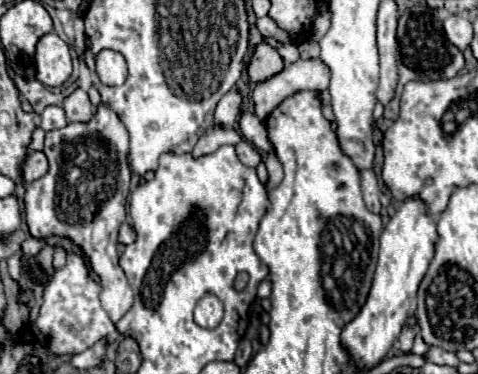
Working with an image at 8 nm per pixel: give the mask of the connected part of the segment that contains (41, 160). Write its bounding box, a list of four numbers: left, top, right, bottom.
[24,151,48,183]

